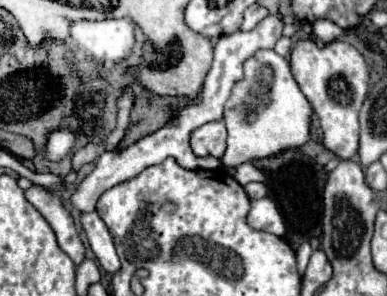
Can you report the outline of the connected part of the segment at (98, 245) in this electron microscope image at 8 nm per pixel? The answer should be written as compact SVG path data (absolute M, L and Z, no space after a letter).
M96 211L80 213L80 223L82 223L82 227L88 235L90 247L94 251L96 259L100 261L100 265L104 267L104 271L116 273L120 269L120 259L116 255L114 239L112 239L106 223L100 219L100 215Z

